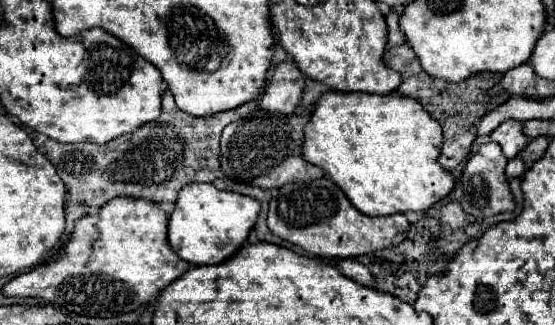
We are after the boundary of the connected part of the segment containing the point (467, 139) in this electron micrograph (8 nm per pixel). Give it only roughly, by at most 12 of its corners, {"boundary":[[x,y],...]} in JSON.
{"boundary":[[408,43],[384,63],[402,73],[398,91],[442,125],[440,165],[456,169],[476,125],[510,95],[500,73],[460,83],[430,77]]}

